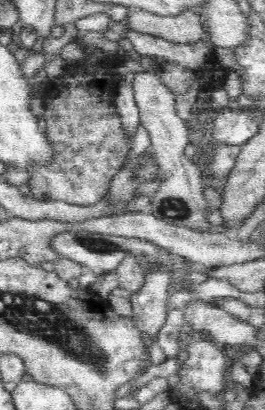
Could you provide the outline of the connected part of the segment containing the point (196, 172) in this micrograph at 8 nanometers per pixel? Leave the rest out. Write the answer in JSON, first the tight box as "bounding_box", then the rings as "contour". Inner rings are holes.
{"bounding_box":[133,71,208,232],"contour":[[[139,71],[133,82],[134,99],[139,110],[139,121],[148,131],[151,139],[150,149],[158,163],[158,180],[162,181],[160,190],[154,195],[150,205],[143,212],[156,216],[157,219],[189,228],[196,232],[208,232],[208,201],[204,196],[206,174],[204,168],[198,167],[195,160],[186,158],[184,149],[189,143],[185,121],[176,114],[176,97],[168,86],[162,84],[160,78],[150,71]]]}

